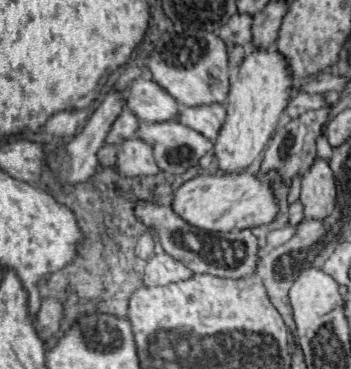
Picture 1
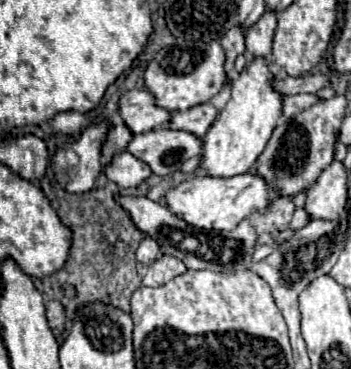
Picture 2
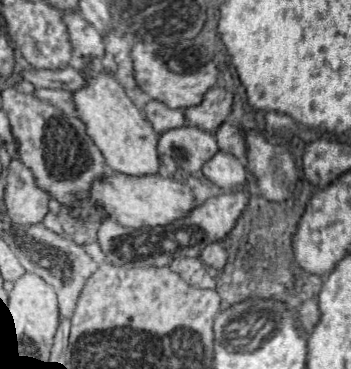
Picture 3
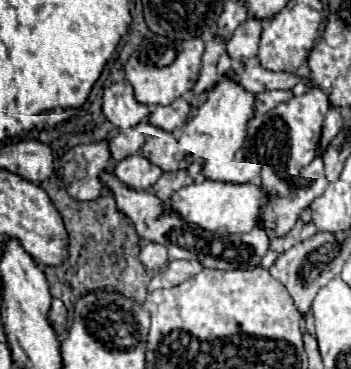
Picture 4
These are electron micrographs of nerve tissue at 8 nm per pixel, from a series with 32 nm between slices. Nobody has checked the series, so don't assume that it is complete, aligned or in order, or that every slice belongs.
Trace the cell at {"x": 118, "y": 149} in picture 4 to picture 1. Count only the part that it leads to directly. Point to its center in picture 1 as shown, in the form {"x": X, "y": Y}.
{"x": 126, "y": 125}

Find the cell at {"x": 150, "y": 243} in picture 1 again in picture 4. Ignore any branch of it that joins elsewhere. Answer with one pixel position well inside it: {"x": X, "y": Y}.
{"x": 155, "y": 256}

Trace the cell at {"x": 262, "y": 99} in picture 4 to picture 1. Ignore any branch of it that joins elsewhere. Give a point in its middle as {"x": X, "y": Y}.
{"x": 301, "y": 102}

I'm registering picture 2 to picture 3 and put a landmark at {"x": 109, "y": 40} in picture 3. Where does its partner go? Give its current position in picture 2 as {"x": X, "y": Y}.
{"x": 238, "y": 43}

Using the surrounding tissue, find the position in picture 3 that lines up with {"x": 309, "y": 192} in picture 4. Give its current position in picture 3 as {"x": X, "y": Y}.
{"x": 52, "y": 189}

